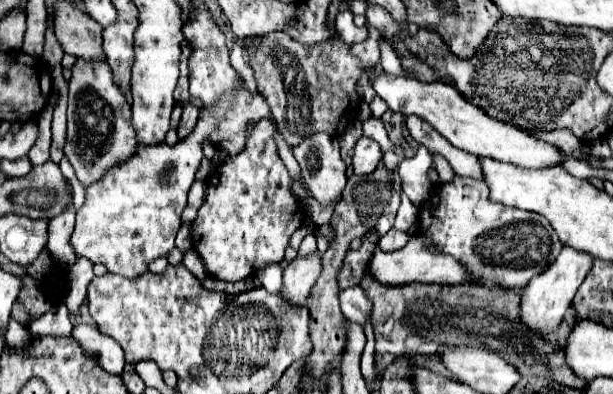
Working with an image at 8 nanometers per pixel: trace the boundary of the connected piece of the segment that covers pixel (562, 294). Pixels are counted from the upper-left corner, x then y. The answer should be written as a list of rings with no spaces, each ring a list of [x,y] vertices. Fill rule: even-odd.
[[[564,247],[560,251],[560,255],[556,257],[556,261],[544,273],[532,277],[530,283],[522,289],[522,293],[520,293],[522,295],[522,299],[520,299],[520,323],[526,329],[530,329],[532,333],[538,333],[544,337],[548,333],[556,331],[564,319],[564,313],[570,309],[578,287],[582,285],[584,277],[588,275],[592,261],[594,259],[588,253],[580,253],[572,247]]]

